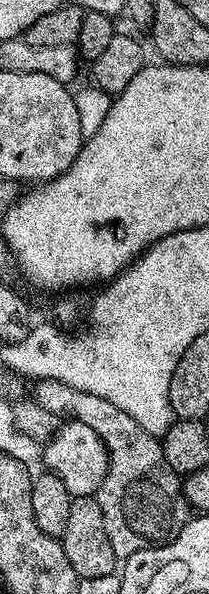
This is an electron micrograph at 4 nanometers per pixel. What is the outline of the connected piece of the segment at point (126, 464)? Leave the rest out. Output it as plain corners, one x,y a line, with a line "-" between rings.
43,380
36,385
36,403
49,412
60,414
60,412
70,412
68,415
72,419
89,424
95,434
107,446
109,451
109,469
107,478
103,478
101,488
97,491
96,497
99,506
103,510
103,526
107,526
107,538
111,542
111,550
115,550
118,558
127,558
144,548
160,546
173,539
178,532
183,530
183,526
191,519
191,509
185,500
185,489
182,477
167,466
167,458
163,458
163,446
160,439
153,436
131,414
123,414
119,406
114,406
107,402
107,398
99,398
95,394
87,394
75,390
58,380

